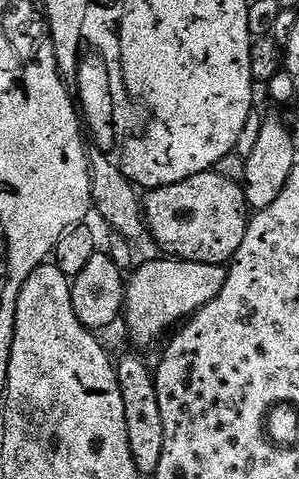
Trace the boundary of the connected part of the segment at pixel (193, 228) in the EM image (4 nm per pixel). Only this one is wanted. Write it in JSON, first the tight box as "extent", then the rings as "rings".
{"extent":[142,170,249,266],"rings":[[[214,170],[204,174],[189,176],[189,180],[181,180],[177,184],[158,186],[142,195],[143,221],[146,233],[164,250],[164,255],[181,262],[196,262],[197,264],[213,264],[227,266],[234,258],[237,248],[241,248],[241,240],[245,240],[249,207],[247,197],[243,195],[243,187],[233,180],[225,180],[225,176],[217,176]]]}

